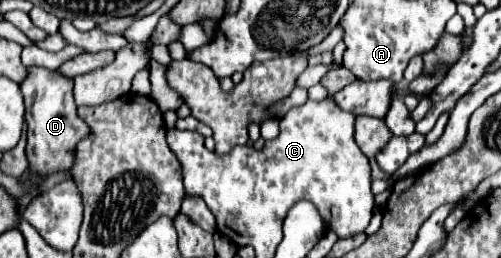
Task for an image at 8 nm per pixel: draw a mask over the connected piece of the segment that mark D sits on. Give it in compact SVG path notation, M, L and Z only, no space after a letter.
M42 67L28 69L26 81L22 81L20 91L26 105L26 123L28 123L28 145L26 157L30 171L38 177L54 177L58 173L68 175L76 161L78 143L90 137L90 127L78 117L76 103L72 97L72 79L48 71Z

